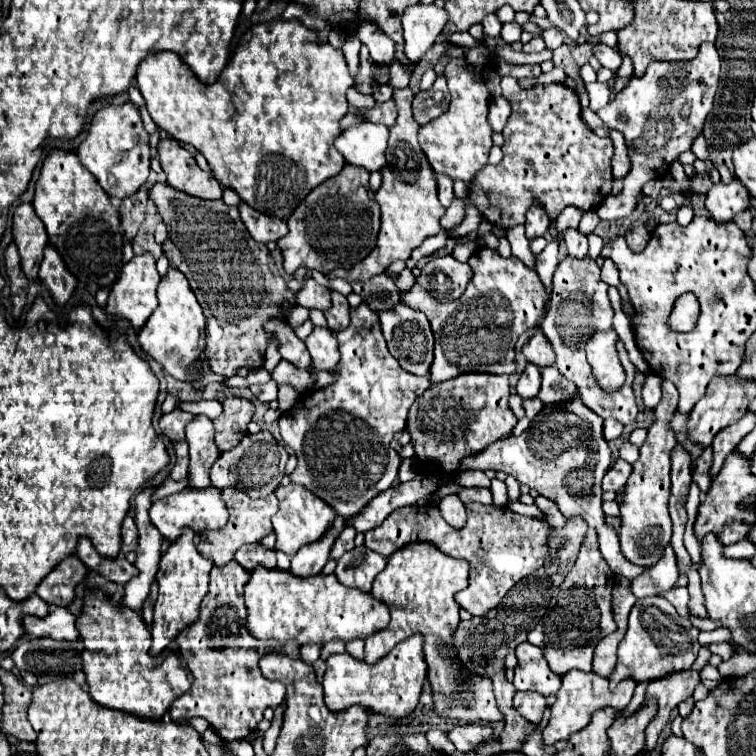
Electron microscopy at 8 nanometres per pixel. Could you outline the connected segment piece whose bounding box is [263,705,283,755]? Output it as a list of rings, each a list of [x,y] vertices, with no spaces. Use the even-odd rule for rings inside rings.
[[[281,705],[281,709],[275,709],[275,717],[273,717],[273,721],[271,721],[271,727],[265,731],[263,749],[265,749],[267,755],[271,755],[273,749],[275,749],[275,741],[277,741],[279,729],[281,729],[281,715],[283,715],[283,705]]]

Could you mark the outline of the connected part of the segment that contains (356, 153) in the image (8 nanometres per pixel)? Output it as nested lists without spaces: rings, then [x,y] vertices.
[[[361,121],[341,131],[335,139],[335,147],[347,163],[361,165],[367,171],[381,171],[385,165],[385,149],[389,139],[389,127],[381,123]]]

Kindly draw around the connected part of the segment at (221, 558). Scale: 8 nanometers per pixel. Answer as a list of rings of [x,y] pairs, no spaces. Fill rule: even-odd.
[[[227,487],[223,491],[223,499],[227,501],[227,509],[229,509],[229,521],[223,529],[215,529],[215,531],[203,531],[201,537],[199,537],[199,543],[197,543],[197,549],[205,555],[205,557],[211,557],[211,561],[217,565],[217,567],[223,567],[227,565],[227,561],[233,559],[235,551],[243,545],[243,543],[255,543],[259,539],[263,539],[265,535],[271,533],[271,517],[277,513],[277,497],[275,493],[267,495],[267,497],[259,497],[259,499],[253,499],[249,497],[245,491],[241,489],[235,489],[235,487]]]

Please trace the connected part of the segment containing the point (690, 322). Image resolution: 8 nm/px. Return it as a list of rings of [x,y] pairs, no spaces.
[[[691,292],[681,295],[675,302],[673,313],[669,315],[669,327],[673,331],[691,331],[699,319],[699,301]]]

